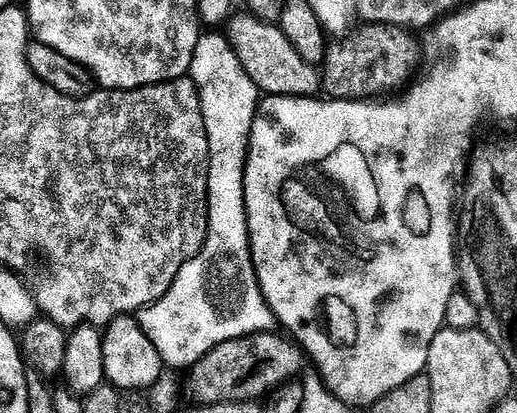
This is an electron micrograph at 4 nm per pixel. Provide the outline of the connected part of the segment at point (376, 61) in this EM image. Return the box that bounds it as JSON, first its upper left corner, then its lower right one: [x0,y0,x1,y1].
[324,24,411,100]

